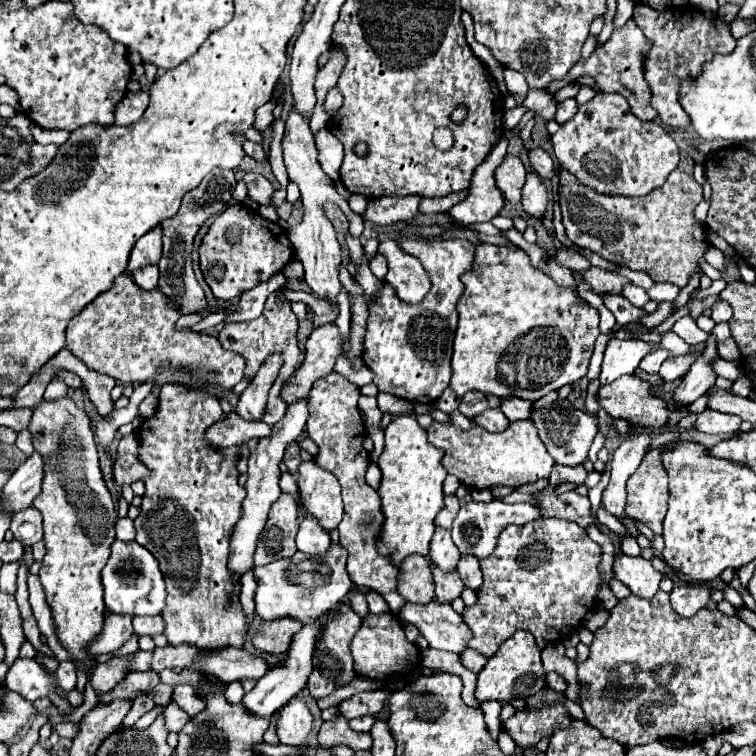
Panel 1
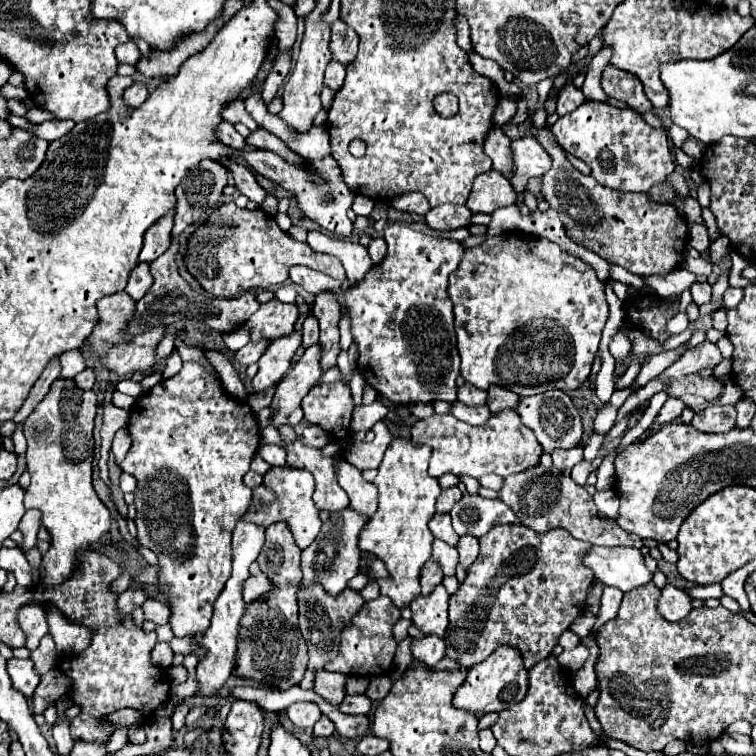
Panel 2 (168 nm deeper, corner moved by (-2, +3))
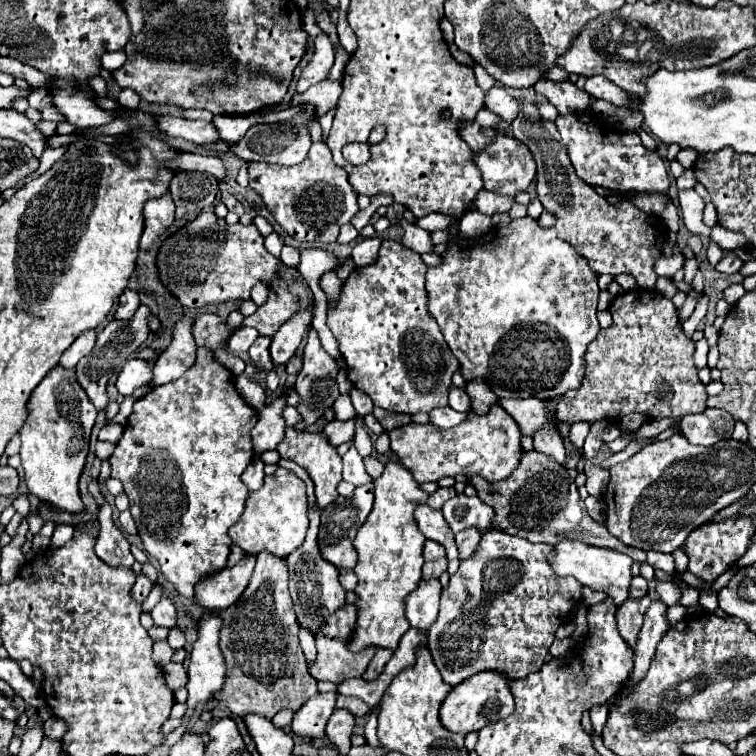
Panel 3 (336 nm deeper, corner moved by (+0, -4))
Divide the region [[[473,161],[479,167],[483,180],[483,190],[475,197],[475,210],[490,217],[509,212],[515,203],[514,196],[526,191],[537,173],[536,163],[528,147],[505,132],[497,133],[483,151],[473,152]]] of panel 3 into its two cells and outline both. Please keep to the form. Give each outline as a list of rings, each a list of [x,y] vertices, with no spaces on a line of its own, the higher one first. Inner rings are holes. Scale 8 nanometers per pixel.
[[[505,132],[497,133],[492,143],[485,146],[483,151],[473,152],[473,161],[480,169],[483,189],[503,196],[514,197],[519,192],[526,191],[537,173],[536,163],[528,147],[520,143],[520,140],[516,140],[513,135]]]
[[[483,189],[477,193],[474,203],[475,210],[492,217],[509,212],[515,200],[514,197],[503,196]]]

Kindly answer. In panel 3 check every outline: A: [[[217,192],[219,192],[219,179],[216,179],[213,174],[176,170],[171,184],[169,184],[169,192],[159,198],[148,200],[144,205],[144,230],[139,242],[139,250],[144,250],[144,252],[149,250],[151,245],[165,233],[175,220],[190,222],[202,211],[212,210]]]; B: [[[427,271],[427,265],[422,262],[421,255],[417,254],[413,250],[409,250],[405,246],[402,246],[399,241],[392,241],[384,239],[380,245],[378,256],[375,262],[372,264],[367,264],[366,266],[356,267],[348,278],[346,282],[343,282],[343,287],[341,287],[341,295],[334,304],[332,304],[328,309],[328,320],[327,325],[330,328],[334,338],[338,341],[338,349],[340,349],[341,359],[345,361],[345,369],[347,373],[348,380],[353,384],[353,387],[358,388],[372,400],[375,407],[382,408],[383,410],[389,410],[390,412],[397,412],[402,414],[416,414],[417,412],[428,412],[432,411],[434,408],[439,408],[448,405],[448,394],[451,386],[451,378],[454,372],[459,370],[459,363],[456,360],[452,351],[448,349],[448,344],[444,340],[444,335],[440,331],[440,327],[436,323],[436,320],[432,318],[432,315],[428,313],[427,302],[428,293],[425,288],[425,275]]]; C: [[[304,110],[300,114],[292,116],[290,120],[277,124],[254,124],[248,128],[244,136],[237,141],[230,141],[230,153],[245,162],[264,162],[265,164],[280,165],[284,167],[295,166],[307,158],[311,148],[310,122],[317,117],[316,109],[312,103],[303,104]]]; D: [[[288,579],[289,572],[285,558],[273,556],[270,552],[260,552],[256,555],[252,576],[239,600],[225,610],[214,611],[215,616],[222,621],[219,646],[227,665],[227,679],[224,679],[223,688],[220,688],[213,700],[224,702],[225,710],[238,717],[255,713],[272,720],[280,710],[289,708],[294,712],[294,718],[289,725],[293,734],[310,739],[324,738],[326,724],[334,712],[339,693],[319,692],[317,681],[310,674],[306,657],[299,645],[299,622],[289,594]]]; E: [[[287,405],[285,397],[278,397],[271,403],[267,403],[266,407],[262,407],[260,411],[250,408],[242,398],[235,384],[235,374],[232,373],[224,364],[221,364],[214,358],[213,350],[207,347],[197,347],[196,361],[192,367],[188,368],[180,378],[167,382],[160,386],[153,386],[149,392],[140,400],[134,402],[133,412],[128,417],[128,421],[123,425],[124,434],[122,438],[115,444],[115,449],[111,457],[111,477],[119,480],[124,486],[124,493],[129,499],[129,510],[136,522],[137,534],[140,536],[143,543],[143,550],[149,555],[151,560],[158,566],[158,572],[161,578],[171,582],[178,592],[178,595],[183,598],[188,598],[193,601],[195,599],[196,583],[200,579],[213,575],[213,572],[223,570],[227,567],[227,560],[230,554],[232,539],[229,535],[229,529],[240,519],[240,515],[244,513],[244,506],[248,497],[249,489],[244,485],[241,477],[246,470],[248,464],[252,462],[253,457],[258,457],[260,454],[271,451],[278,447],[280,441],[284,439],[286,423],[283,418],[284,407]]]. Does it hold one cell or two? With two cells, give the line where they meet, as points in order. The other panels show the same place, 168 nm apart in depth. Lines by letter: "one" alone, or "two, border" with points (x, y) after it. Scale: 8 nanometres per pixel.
A: two, border (169, 191), (174, 204), (175, 219)
B: one
C: one
D: two, border (319, 693), (312, 695), (294, 713)
E: two, border (258, 411), (256, 422), (250, 430), (251, 452), (253, 456)

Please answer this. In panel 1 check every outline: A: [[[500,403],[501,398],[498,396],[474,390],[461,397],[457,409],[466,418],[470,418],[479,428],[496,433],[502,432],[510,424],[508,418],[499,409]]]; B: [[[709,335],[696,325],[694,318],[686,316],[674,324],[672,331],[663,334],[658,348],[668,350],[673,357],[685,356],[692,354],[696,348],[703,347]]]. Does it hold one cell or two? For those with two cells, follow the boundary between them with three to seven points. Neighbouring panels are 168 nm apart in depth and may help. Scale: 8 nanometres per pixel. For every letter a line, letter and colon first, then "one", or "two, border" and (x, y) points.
A: two, border (498, 408), (489, 408), (481, 411), (471, 419)
B: two, border (672, 331), (683, 339), (694, 349)

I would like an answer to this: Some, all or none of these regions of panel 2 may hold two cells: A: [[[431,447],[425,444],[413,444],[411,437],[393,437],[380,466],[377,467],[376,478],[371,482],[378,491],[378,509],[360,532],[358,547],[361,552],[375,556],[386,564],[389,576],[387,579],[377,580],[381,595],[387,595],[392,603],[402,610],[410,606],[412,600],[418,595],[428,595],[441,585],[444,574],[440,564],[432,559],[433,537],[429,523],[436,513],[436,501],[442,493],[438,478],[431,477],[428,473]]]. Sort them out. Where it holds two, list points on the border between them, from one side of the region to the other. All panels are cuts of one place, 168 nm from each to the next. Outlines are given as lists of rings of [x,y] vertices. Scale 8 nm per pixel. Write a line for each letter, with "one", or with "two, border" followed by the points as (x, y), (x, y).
A: two, border (431, 558), (420, 568), (418, 581), (421, 593)

